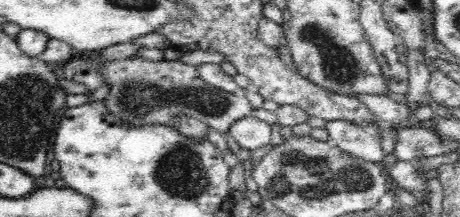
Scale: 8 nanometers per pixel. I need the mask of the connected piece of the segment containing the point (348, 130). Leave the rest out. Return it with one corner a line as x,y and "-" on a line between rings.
335,120
328,121
325,129
329,132
329,141
344,152
368,162
383,160
385,154
376,128
360,126
352,121

